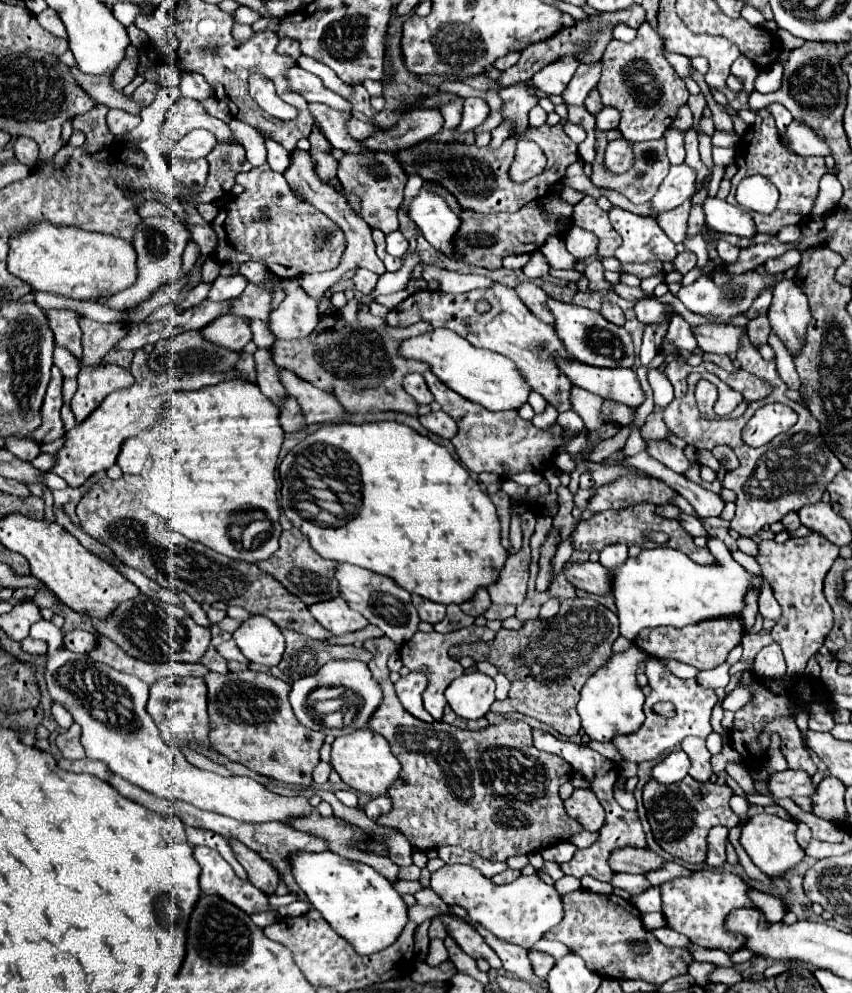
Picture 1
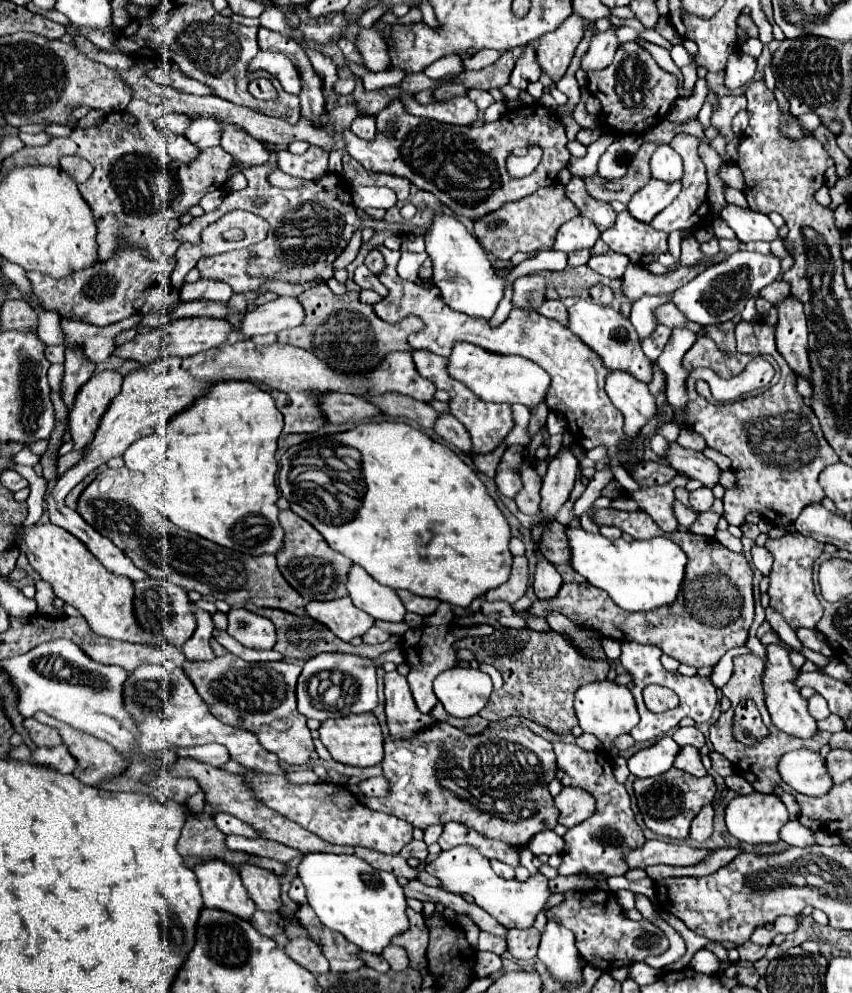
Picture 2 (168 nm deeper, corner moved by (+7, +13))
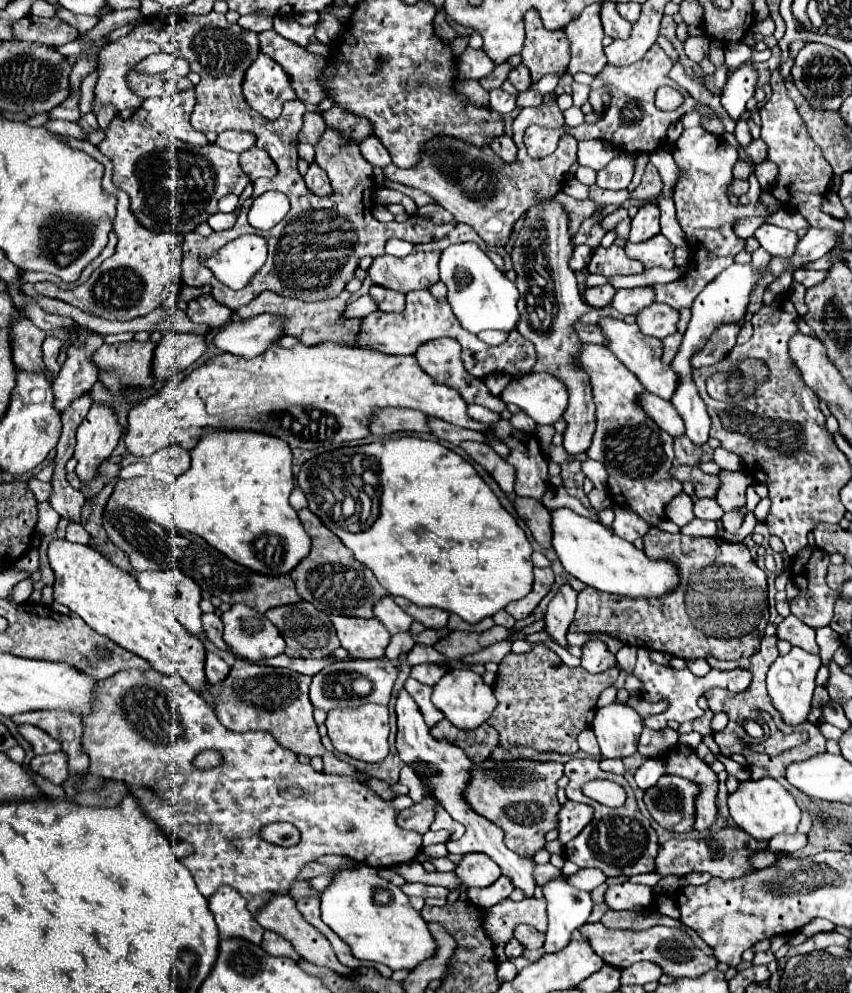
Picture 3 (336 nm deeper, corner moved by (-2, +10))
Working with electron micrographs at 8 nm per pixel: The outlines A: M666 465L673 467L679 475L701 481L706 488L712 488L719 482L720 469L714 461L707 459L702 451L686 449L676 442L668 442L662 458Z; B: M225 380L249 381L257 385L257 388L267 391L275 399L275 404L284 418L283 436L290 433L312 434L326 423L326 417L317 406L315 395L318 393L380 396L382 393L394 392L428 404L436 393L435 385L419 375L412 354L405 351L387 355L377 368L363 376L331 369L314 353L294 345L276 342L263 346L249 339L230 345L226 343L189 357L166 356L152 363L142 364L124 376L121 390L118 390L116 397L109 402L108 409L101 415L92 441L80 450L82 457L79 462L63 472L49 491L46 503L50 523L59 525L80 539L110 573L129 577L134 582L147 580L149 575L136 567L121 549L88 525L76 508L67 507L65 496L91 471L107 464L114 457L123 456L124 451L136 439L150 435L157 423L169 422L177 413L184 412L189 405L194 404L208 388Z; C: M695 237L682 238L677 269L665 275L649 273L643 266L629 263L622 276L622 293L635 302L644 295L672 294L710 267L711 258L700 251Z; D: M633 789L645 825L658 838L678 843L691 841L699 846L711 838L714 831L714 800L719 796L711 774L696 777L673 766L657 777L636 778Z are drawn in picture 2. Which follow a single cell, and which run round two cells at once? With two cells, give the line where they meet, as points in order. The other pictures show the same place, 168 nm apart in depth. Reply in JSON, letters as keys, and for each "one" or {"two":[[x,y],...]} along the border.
{"A":"one","B":"one","C":{"two":[[677,264],[688,266],[704,262],[708,266]]},"D":{"two":[[713,805],[705,804],[692,819],[689,825],[689,840]]}}

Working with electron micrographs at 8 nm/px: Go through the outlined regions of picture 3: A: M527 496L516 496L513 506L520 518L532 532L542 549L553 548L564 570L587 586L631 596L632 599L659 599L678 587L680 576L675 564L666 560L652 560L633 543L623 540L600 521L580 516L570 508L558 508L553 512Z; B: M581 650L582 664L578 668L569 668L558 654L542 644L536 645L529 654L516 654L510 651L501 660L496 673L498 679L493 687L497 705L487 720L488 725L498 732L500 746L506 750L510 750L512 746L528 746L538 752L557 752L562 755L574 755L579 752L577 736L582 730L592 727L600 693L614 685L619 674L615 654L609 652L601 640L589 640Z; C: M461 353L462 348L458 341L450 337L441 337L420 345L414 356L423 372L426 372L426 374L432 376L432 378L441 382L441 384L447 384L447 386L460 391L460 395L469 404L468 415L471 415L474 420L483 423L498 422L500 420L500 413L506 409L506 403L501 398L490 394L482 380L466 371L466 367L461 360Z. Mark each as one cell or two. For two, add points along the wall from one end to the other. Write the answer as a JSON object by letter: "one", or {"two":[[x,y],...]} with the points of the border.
{"A":{"two":[[551,512],[550,529],[551,546]]},"B":{"two":[[581,667],[592,673],[615,668]]},"C":{"two":[[469,405],[471,403],[479,403],[499,413]]}}

